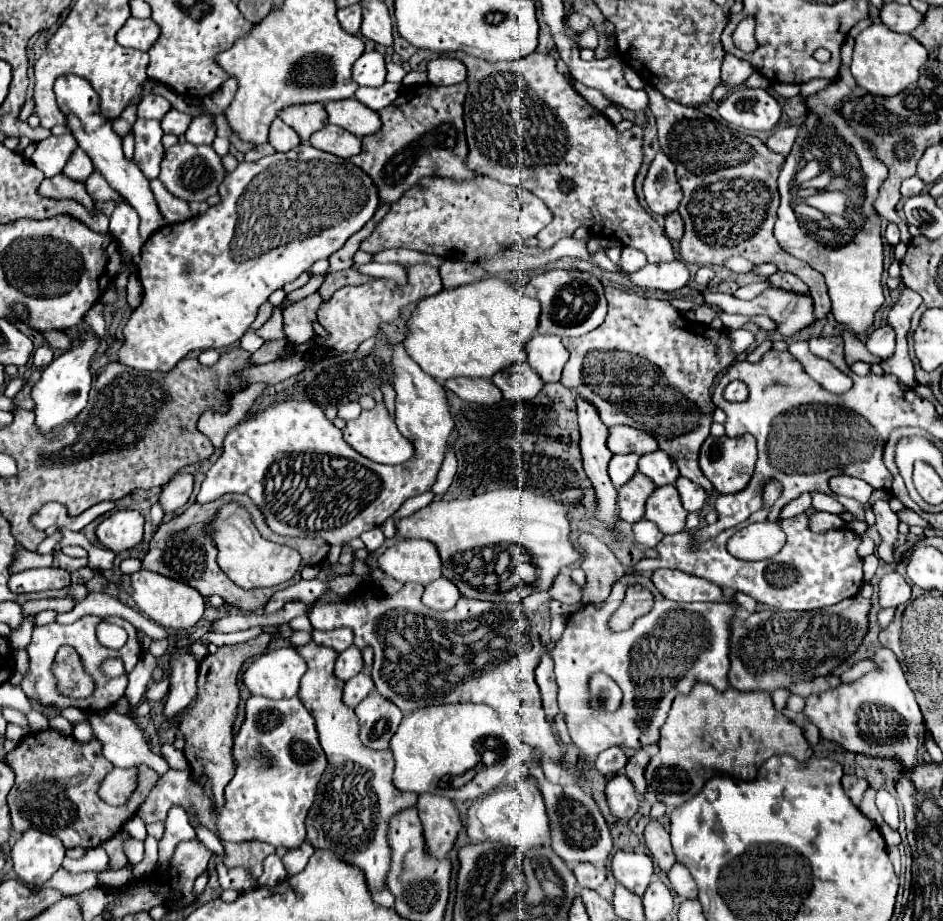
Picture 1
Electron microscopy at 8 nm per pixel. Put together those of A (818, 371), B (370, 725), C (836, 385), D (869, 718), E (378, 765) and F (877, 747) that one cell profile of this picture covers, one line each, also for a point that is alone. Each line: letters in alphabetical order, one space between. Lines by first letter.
A C
B
D F
E

